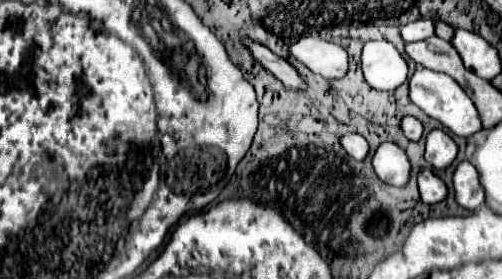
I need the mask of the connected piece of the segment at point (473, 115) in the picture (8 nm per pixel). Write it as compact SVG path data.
M418 65L416 73L410 79L410 99L426 115L438 119L442 125L446 125L458 137L470 137L482 129L480 113L476 111L474 101L466 95L466 91L458 83L454 83L452 77L448 77L444 73L434 73L434 71Z

